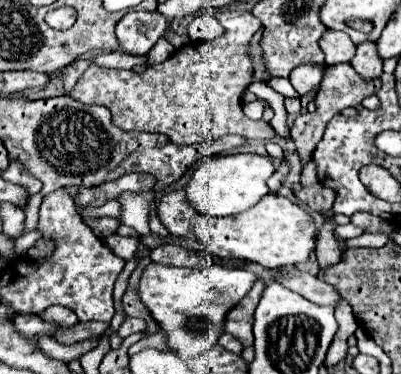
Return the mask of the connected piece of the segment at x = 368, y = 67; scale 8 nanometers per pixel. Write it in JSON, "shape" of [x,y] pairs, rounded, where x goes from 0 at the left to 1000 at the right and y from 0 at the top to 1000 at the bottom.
{"shape":[[[900,112],[890,118],[890,144],[875,160],[880,182],[910,209],[940,209],[955,198],[955,160],[940,139],[940,112]]]}

